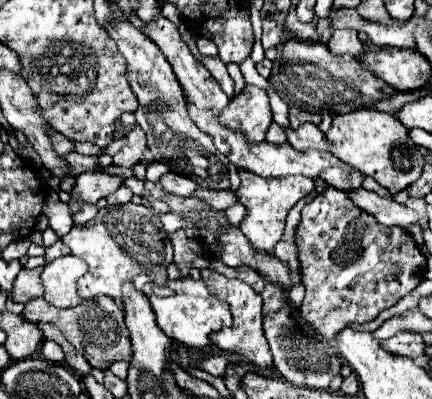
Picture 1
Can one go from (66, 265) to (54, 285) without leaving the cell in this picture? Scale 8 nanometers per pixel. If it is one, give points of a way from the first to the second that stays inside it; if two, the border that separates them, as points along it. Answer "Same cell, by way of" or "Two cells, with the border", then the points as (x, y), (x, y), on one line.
Same cell, by way of (63, 279)

